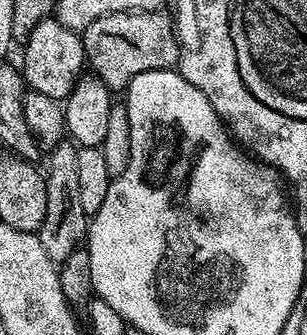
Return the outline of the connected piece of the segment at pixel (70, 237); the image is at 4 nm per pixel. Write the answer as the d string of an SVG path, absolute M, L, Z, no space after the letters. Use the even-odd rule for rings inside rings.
M61 142L47 153L46 218L42 218L38 235L42 242L42 250L46 250L46 254L54 262L65 260L75 248L81 247L88 239L90 217L86 214L86 210L82 210L76 150L77 145Z

